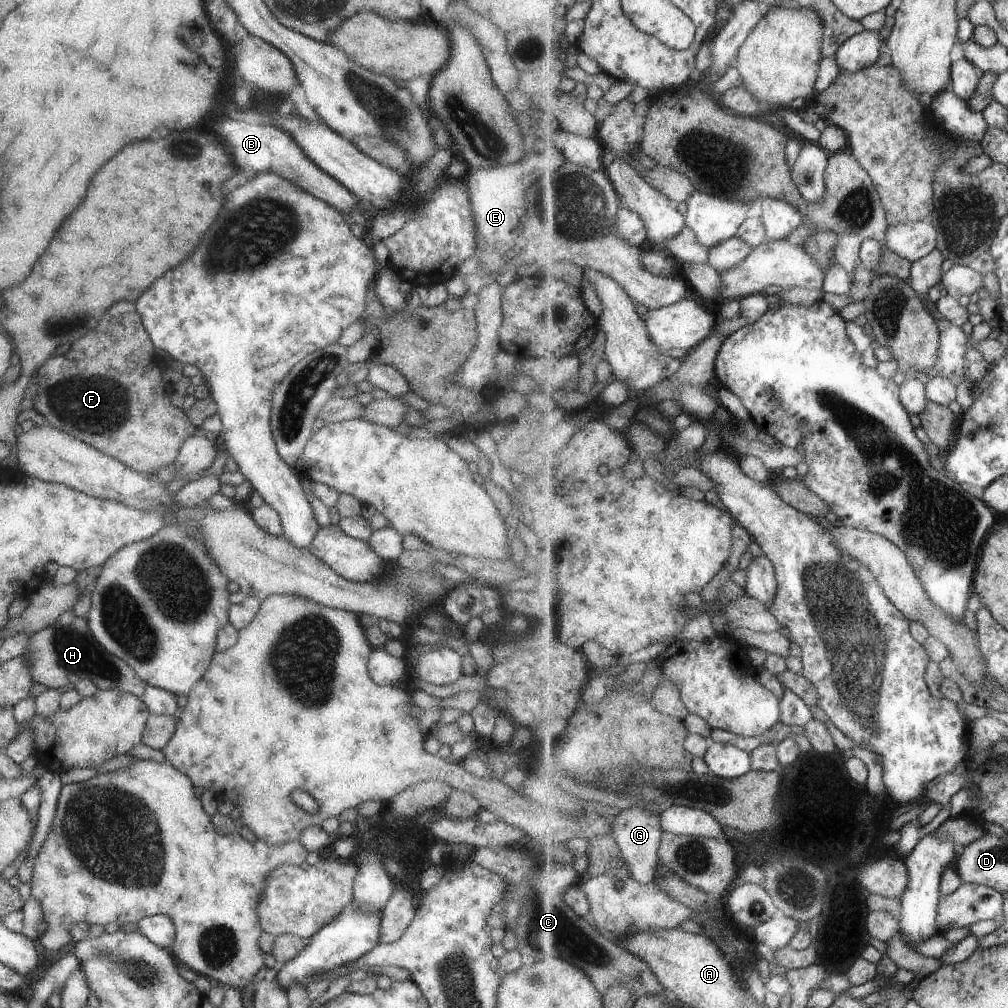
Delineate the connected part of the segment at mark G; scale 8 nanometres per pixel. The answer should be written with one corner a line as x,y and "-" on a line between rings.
633,805
628,809
619,809
618,815
612,818
612,823
610,824
611,831
618,840
622,855
630,870
631,878
644,885
648,885
655,880
656,868
660,863
658,852
665,832
660,817
661,811
658,810
656,813
641,808
641,806

